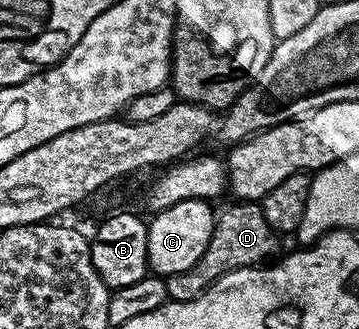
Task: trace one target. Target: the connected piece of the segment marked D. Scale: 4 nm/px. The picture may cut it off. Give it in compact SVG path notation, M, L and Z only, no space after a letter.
M234 201L231 204L223 215L221 212L215 218L212 237L208 241L208 249L204 249L204 257L200 257L200 261L196 261L192 269L184 269L184 273L165 276L169 302L192 301L200 297L203 291L207 291L222 275L241 267L265 264L279 254L279 232L268 225L261 206L254 201Z

